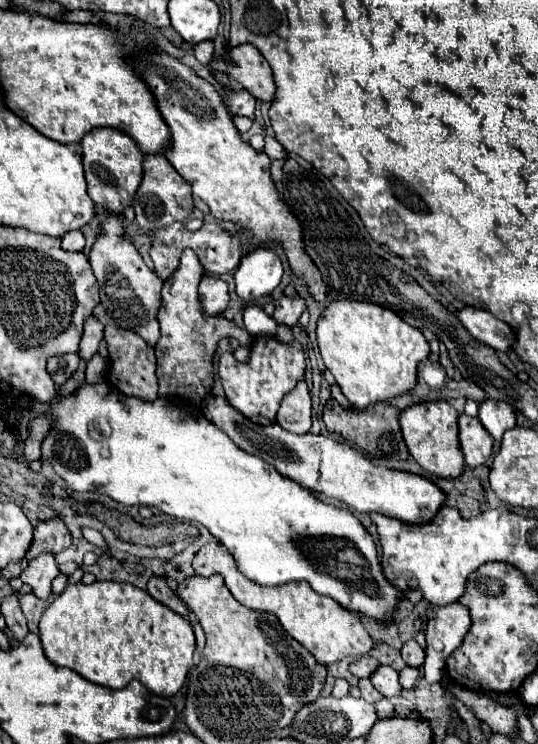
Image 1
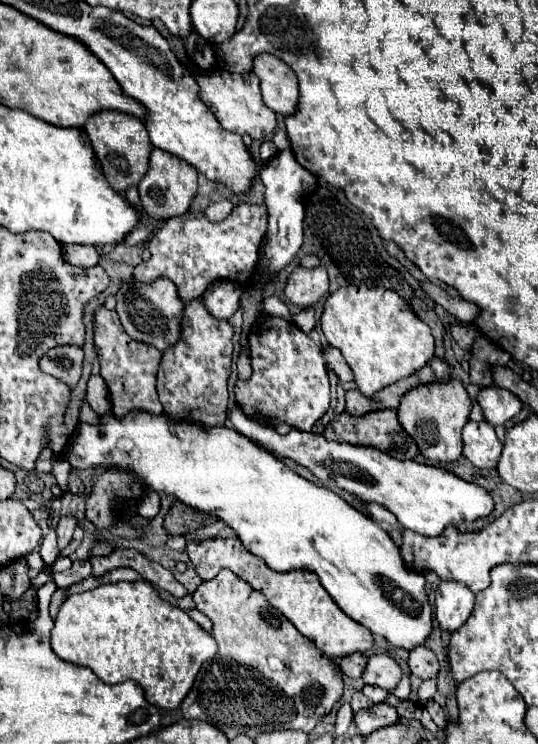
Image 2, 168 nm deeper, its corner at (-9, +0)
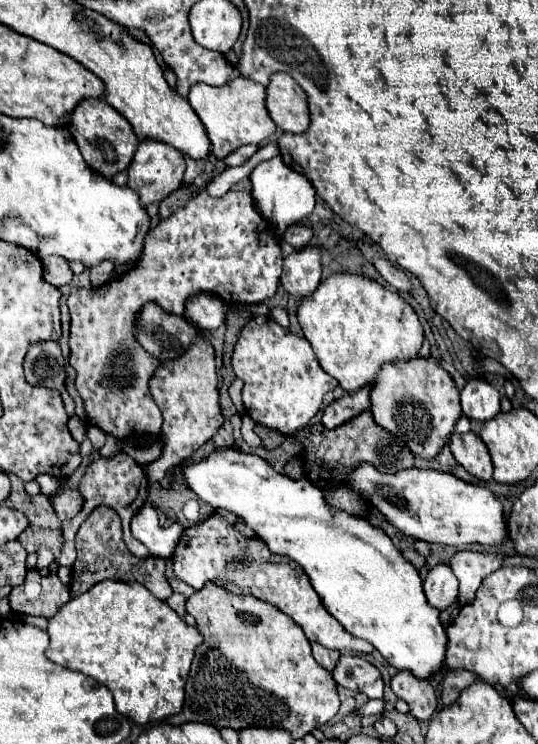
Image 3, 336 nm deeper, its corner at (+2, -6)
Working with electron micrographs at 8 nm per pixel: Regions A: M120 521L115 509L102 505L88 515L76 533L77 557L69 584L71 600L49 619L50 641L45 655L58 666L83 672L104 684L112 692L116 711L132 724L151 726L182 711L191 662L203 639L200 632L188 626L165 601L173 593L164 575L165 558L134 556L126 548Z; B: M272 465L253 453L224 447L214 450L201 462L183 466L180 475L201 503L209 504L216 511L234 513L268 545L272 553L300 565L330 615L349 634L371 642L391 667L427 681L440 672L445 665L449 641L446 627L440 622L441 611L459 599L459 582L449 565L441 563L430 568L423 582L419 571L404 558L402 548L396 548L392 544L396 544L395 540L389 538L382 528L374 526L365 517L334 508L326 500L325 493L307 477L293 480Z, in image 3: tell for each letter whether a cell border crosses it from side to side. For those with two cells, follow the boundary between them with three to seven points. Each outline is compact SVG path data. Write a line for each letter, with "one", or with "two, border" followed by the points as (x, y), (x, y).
A: two, border (71, 598), (83, 593), (101, 579), (114, 578), (138, 581), (164, 601)
B: two, border (423, 582), (422, 591), (425, 598), (430, 605), (440, 611)

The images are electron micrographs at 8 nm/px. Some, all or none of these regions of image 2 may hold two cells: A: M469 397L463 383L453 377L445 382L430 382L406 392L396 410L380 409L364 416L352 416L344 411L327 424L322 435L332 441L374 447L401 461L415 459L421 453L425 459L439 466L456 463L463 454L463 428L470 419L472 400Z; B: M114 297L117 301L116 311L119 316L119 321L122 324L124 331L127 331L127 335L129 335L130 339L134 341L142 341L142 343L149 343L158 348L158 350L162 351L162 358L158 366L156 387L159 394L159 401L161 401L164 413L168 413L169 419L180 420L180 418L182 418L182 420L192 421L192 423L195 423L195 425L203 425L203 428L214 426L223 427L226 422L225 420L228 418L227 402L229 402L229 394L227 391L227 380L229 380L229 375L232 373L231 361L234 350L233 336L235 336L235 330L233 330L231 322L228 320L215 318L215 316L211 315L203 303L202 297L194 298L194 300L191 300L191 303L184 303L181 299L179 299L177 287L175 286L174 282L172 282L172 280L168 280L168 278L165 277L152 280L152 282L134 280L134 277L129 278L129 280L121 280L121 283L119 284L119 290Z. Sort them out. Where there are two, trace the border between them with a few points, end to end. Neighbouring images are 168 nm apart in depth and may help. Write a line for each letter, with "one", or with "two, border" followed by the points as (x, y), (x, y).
A: two, border (396, 410), (398, 422), (415, 442), (419, 453)
B: two, border (184, 303), (178, 338), (162, 351)

